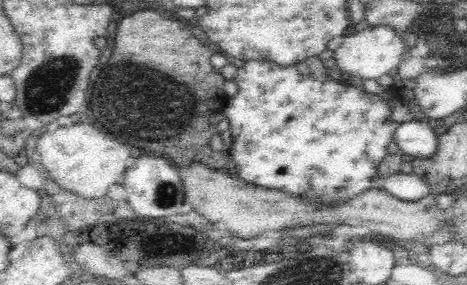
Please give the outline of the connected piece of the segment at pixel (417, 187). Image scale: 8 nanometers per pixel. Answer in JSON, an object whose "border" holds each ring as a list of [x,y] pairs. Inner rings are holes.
{"border":[[[399,173],[393,175],[393,177],[384,178],[381,189],[407,203],[419,201],[430,192],[428,183],[425,183],[423,179],[414,173]]]}

